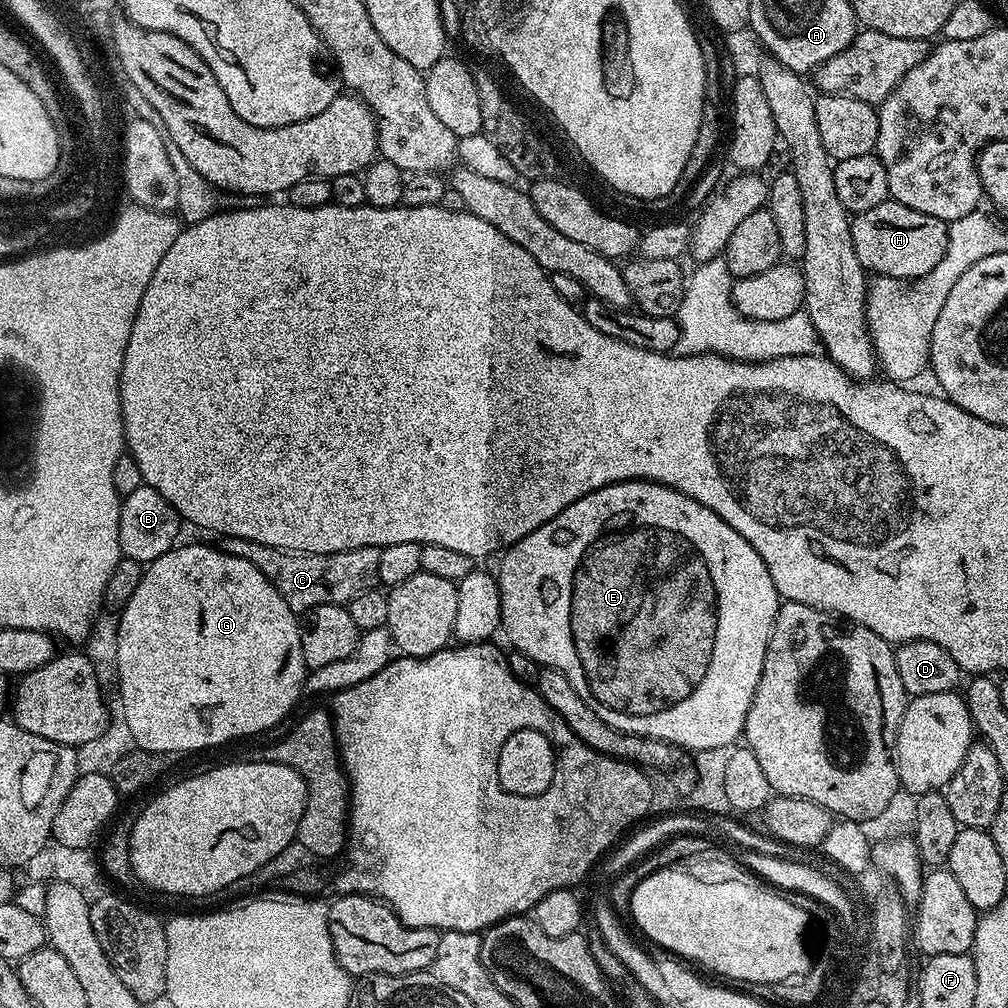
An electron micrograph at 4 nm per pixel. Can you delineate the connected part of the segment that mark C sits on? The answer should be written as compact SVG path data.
M237 536L227 537L223 551L246 558L246 562L258 566L262 574L286 598L286 606L297 614L307 614L319 604L342 604L347 606L358 594L377 587L379 548L355 548L345 552L331 552L314 556L307 552L285 552L283 548L271 548L262 542L250 542Z

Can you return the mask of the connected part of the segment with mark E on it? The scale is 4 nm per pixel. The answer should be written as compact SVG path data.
M623 480L578 498L578 502L566 506L562 514L550 518L550 522L538 526L538 530L523 536L500 558L498 579L503 635L508 635L515 651L534 658L534 662L541 668L553 668L566 674L578 698L582 698L582 702L586 702L586 706L590 706L590 710L594 710L602 722L629 732L632 736L665 740L667 744L676 744L695 754L712 754L717 751L715 748L727 749L741 739L750 702L762 678L766 650L782 597L774 586L774 578L770 578L766 562L762 562L762 554L758 554L758 550L754 550L754 546L750 546L750 542L746 542L746 538L742 538L734 526L714 514L714 510L702 506L702 502L694 502L694 498L682 494L677 488L668 488L665 484L655 484L652 480Z

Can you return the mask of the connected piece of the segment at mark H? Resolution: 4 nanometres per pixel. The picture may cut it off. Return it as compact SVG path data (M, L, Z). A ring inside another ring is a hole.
M889 198L874 206L874 210L855 213L851 222L854 254L858 254L858 262L863 266L865 273L911 282L930 274L946 254L949 225L930 214L922 214L910 206L902 206L902 202L897 200Z

